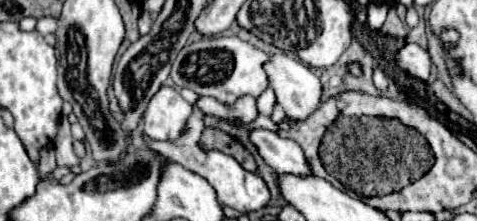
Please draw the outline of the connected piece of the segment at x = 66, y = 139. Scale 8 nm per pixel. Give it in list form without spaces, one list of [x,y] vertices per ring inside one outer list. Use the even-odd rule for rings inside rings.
[[[64,101],[62,106],[61,123],[59,131],[53,140],[53,149],[55,152],[57,166],[72,167],[80,164],[80,160],[76,160],[74,154],[73,142],[71,134],[71,125],[67,117],[72,113],[72,106],[69,102]]]

